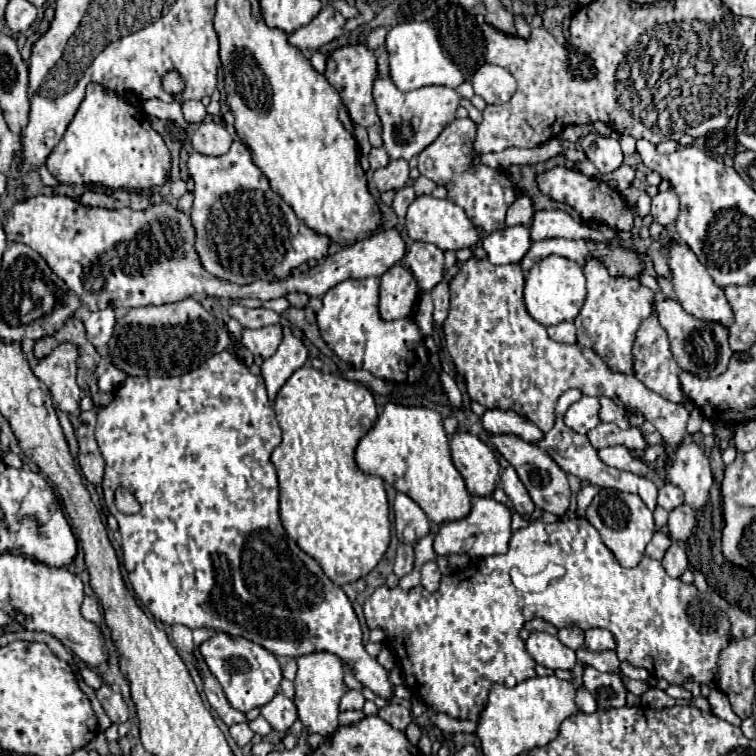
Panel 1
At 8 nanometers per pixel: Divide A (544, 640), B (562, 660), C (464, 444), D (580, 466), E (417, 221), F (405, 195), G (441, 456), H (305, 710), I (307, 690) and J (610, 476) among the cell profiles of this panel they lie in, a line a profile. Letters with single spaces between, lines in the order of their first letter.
A B
C
D J
E
F
G
H I

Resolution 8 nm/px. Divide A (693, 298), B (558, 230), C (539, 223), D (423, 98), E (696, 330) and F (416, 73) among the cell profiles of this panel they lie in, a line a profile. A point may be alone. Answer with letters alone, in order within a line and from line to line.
A
B C
D
E
F

